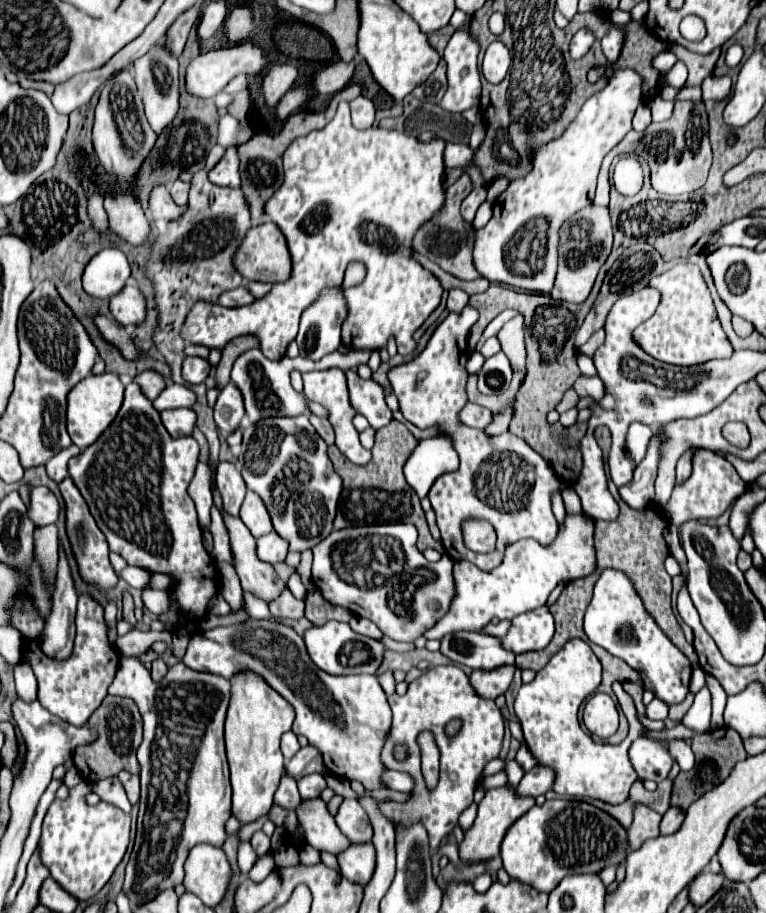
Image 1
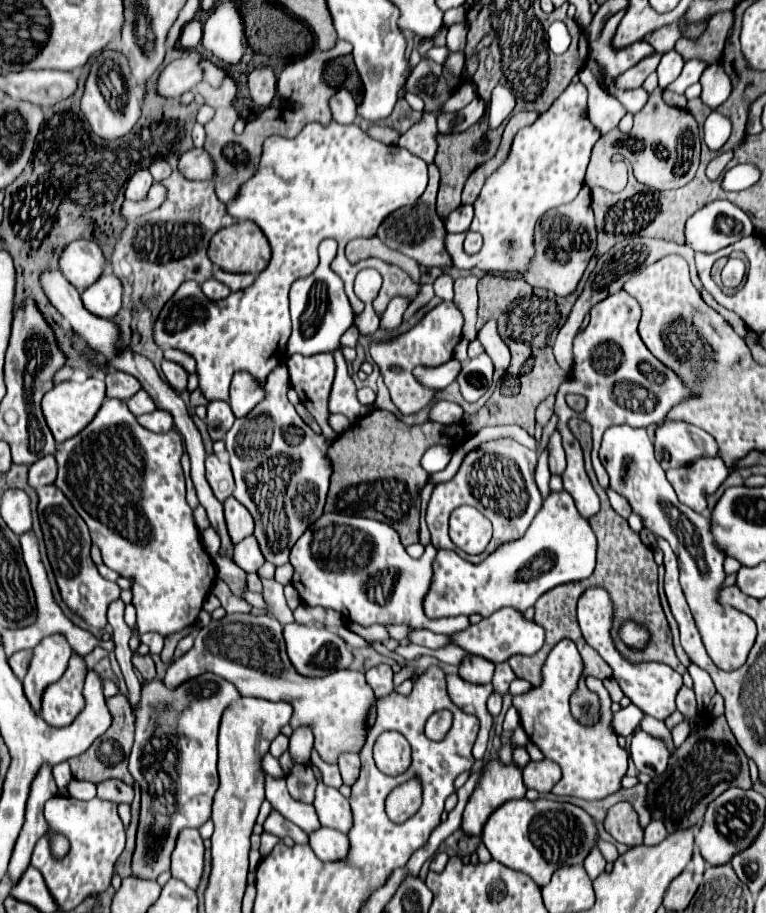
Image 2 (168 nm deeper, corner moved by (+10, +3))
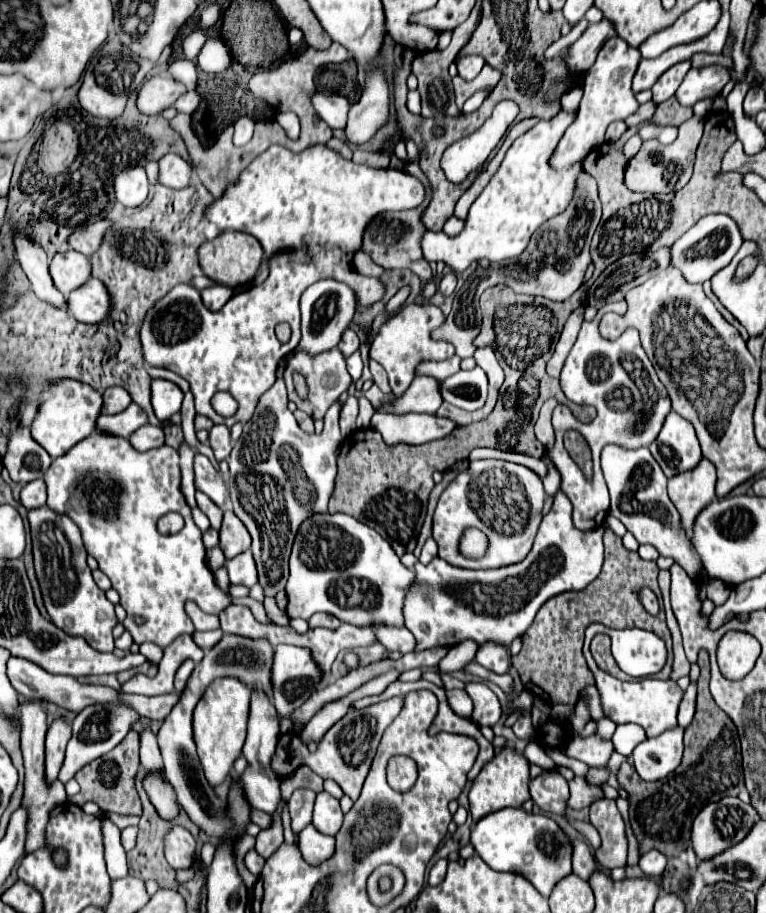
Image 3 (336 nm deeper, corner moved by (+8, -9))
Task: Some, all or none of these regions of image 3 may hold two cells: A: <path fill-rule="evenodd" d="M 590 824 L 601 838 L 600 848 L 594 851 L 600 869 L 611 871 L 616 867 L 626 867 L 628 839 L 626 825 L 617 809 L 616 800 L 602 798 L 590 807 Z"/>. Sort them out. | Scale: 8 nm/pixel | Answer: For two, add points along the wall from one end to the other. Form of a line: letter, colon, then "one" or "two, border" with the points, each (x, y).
A: one

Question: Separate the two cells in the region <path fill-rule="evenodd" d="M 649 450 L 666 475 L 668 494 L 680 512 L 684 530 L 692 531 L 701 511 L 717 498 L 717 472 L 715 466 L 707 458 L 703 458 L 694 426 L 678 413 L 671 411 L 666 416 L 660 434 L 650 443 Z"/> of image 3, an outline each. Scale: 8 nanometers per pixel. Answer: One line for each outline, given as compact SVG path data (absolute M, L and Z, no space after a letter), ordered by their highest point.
M674 411L666 416L662 430L650 443L649 450L666 478L695 469L703 458L694 426Z
M702 458L695 469L667 478L668 494L680 512L684 530L692 531L701 511L717 498L716 485L717 472L707 458Z

